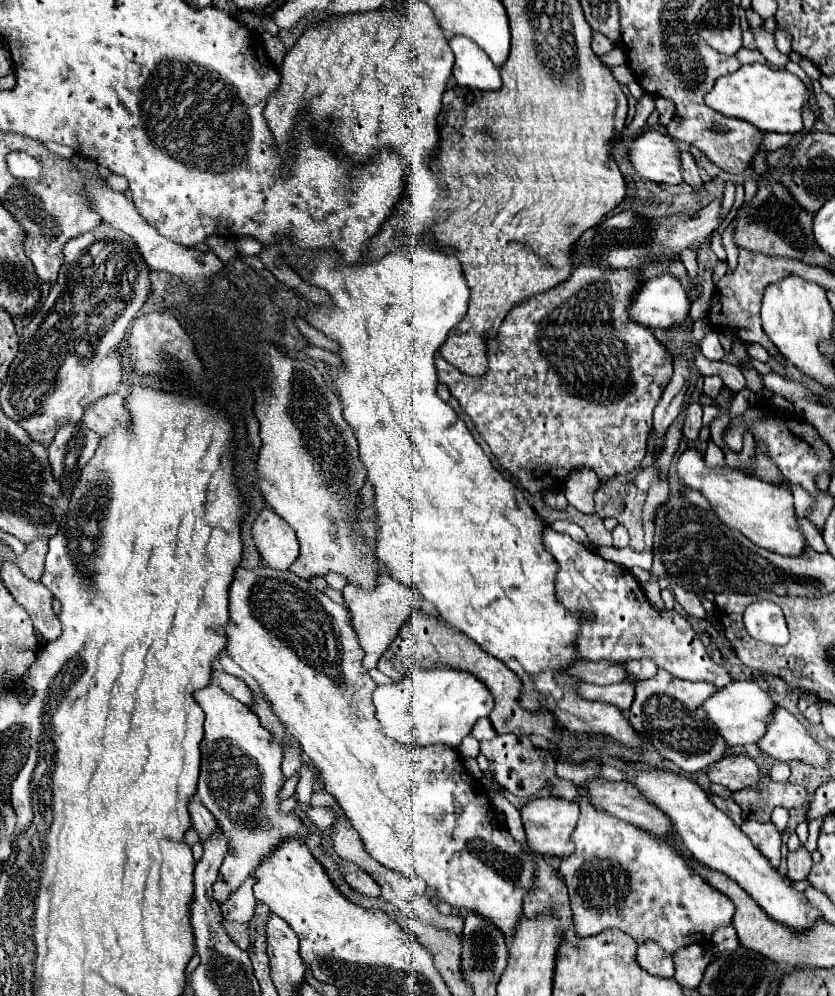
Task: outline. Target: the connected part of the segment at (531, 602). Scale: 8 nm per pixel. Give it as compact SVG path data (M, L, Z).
M424 235L424 243L418 247L404 247L398 249L386 257L382 257L380 261L372 261L368 265L364 263L356 263L352 267L344 267L340 261L340 255L332 249L320 249L320 251L306 251L306 249L298 249L294 247L288 239L282 239L280 249L284 251L284 257L288 261L288 265L310 285L322 287L330 293L334 305L330 309L326 307L316 307L308 313L306 321L316 327L318 331L322 331L326 337L338 341L340 349L340 357L344 361L344 369L338 367L330 367L332 377L334 377L334 387L338 389L340 395L340 403L344 409L344 419L352 425L358 445L360 445L360 459L366 465L368 471L368 481L374 485L376 491L376 501L374 501L374 509L376 509L376 517L378 517L378 525L380 525L380 535L376 539L376 555L380 561L384 561L384 565L390 569L392 577L400 583L404 583L410 589L416 589L426 601L430 601L436 611L440 613L440 617L450 623L452 627L460 629L462 633L466 633L472 641L476 641L484 651L488 651L490 655L498 657L500 661L504 661L508 665L510 671L514 671L520 681L520 705L524 705L526 709L530 709L530 713L538 713L540 709L546 709L548 713L552 713L556 727L558 729L566 729L572 733L572 743L570 749L572 751L580 751L580 749L588 749L588 741L594 737L608 737L628 749L634 751L642 751L644 743L640 739L640 735L634 731L632 723L624 717L624 713L620 709L616 709L616 705L608 705L608 703L600 703L600 701L588 701L584 697L578 695L578 685L580 681L576 681L576 677L570 677L566 671L578 661L578 653L576 653L576 635L580 629L580 621L582 619L594 619L592 615L586 613L572 613L568 611L558 599L556 599L556 559L544 549L542 543L542 535L544 535L544 523L540 519L540 515L528 505L526 497L522 495L522 491L510 483L508 479L502 477L502 473L498 469L494 469L494 465L490 463L490 459L486 457L486 453L480 449L480 445L476 443L476 439L472 437L472 433L468 431L466 423L454 413L454 409L444 403L438 395L436 395L436 385L438 385L438 377L436 377L436 367L434 367L434 357L440 349L440 345L444 343L448 331L462 321L466 309L468 309L468 287L460 269L460 263L456 261L456 257L448 257L444 253L440 253L434 245L434 241L430 237Z

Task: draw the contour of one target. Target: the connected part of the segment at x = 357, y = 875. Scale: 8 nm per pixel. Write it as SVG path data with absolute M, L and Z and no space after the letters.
M358 869L354 873L348 873L348 883L356 891L360 891L360 893L364 893L368 897L378 897L380 895L380 887L376 885L376 881L368 873L364 873L364 869Z

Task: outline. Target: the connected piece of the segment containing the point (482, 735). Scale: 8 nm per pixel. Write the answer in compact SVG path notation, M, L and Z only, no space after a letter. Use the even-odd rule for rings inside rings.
M486 717L486 719L476 721L476 725L474 725L474 729L472 729L472 735L474 735L478 741L484 741L484 739L492 739L492 737L496 737L496 731L492 729L490 719Z

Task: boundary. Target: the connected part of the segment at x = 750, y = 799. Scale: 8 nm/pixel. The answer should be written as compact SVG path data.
M764 773L760 779L760 785L750 785L748 789L734 791L730 799L740 805L744 819L768 821L772 815L772 809L778 805L786 809L804 805L806 789L794 783L776 783L770 779L770 775Z

